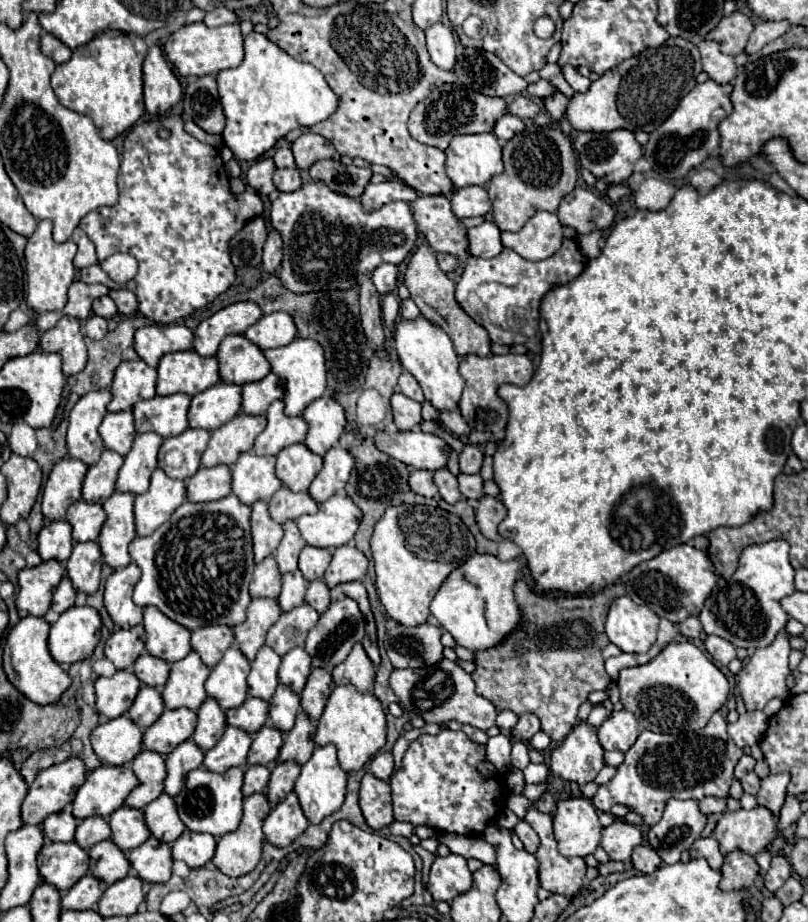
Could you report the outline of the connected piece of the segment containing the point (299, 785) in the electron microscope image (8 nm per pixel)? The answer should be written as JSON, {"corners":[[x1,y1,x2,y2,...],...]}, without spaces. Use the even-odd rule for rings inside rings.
{"corners":[[322,746,314,750,312,758,302,766,302,772,294,784,294,794,298,796,300,808,310,824,320,824,326,816,330,816,342,806,344,794,346,794,346,778,348,774,344,774,344,770,340,770,336,762,334,746]]}

